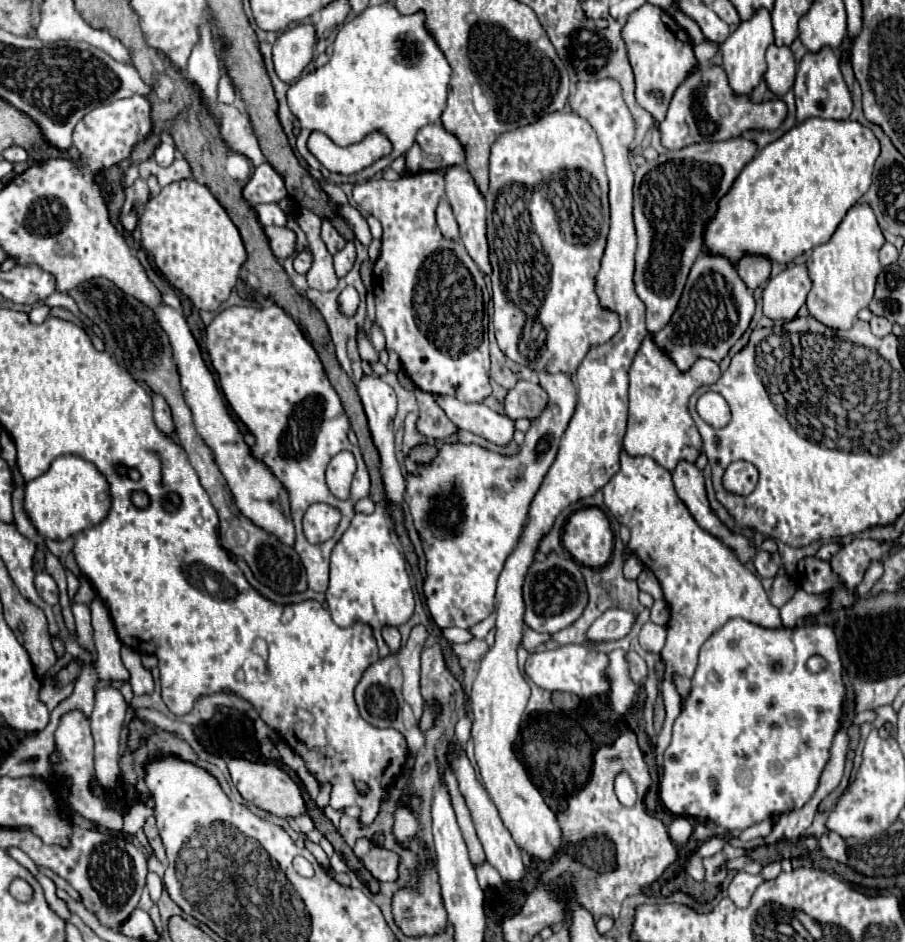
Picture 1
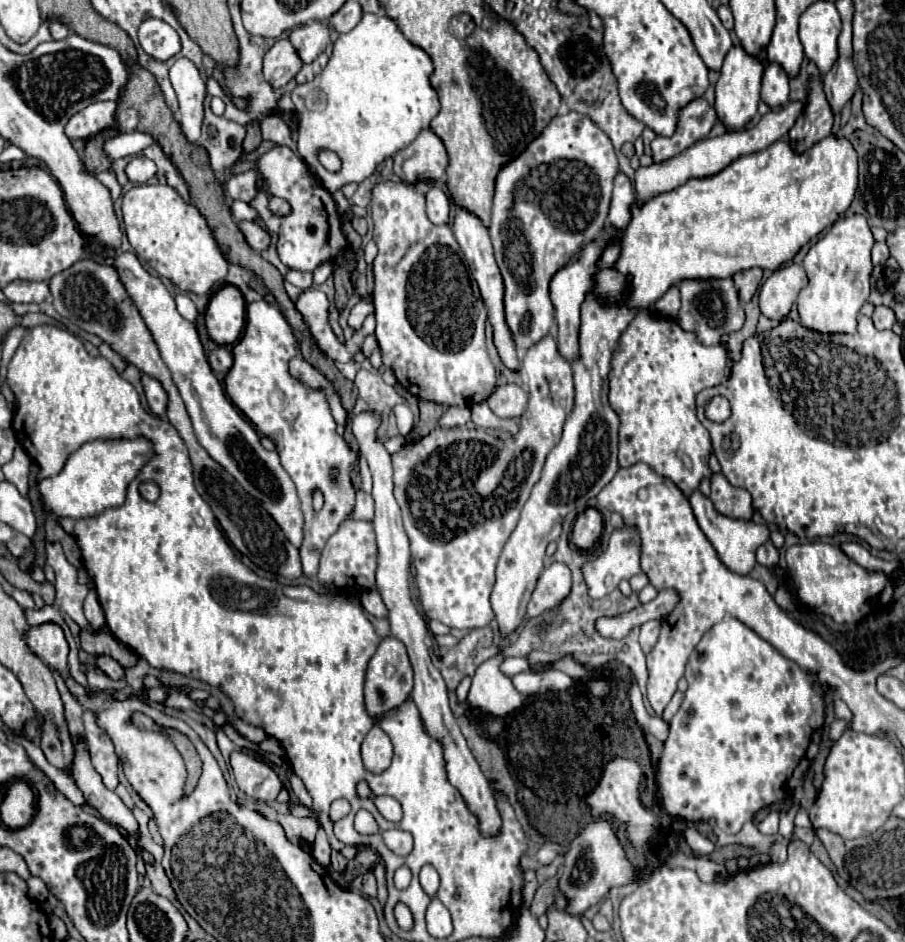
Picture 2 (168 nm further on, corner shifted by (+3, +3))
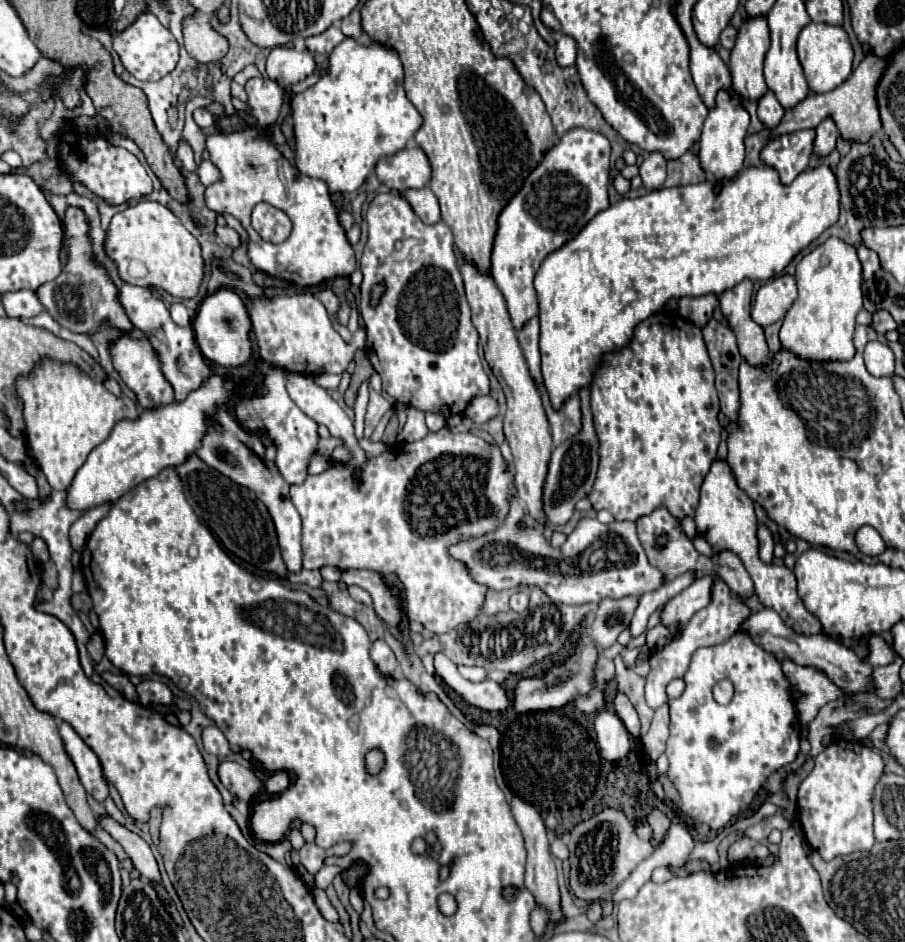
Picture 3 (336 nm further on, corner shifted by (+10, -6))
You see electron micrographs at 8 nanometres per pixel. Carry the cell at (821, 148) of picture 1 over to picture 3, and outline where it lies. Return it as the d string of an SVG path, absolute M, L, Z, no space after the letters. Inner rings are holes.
M768 165L746 167L746 169L738 171L736 177L732 177L732 179L724 179L724 181L706 179L706 181L696 183L696 185L656 189L656 191L650 191L648 195L644 195L644 197L622 199L616 205L610 205L606 211L600 211L600 215L596 215L572 241L568 241L562 249L550 253L544 259L544 263L540 265L540 269L536 273L536 279L534 279L534 287L536 287L536 293L538 293L538 301L540 301L538 317L540 317L542 375L544 375L544 385L546 385L546 391L550 395L552 407L558 409L566 401L568 395L576 393L580 387L588 387L592 383L594 369L598 367L600 355L604 351L616 351L616 347L624 347L624 343L628 343L628 339L632 337L632 327L636 327L636 323L640 323L640 319L646 319L648 315L654 315L656 311L660 311L662 305L666 305L670 299L700 297L700 295L708 295L708 293L720 295L724 289L734 287L742 279L752 279L752 281L772 279L772 277L776 277L784 271L784 267L794 259L796 253L800 253L816 237L820 237L830 225L834 225L838 221L838 217L840 217L840 187L838 187L838 179L836 179L834 171L828 165L818 165L814 169L802 171L790 185L784 185L780 181L778 171L768 167ZM716 187L720 189L718 193L714 193Z

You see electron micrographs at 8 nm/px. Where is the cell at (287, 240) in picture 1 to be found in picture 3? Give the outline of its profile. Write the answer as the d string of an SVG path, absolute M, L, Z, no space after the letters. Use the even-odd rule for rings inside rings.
M216 227L216 233L218 233L218 237L220 237L226 245L230 245L232 249L240 247L240 235L238 235L234 229L230 229L230 227Z

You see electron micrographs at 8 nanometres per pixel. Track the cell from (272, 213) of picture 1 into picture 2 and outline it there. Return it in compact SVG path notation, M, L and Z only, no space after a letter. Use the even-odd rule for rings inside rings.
M235 200L231 204L231 214L235 220L255 220L259 216L257 210L253 210L247 202L241 202L241 200Z

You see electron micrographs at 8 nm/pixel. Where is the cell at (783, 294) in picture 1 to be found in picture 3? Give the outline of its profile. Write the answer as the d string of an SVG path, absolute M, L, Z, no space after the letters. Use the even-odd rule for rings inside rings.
M780 275L764 283L754 297L752 321L758 323L760 327L780 321L790 309L790 305L796 301L796 297L798 297L798 291L792 275Z

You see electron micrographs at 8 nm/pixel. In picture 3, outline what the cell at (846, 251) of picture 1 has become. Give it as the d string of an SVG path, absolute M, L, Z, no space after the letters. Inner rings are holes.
M830 237L826 243L802 257L796 265L794 277L798 283L798 299L784 317L780 329L782 347L812 361L852 359L854 325L856 315L862 309L862 265L856 247L838 237Z

